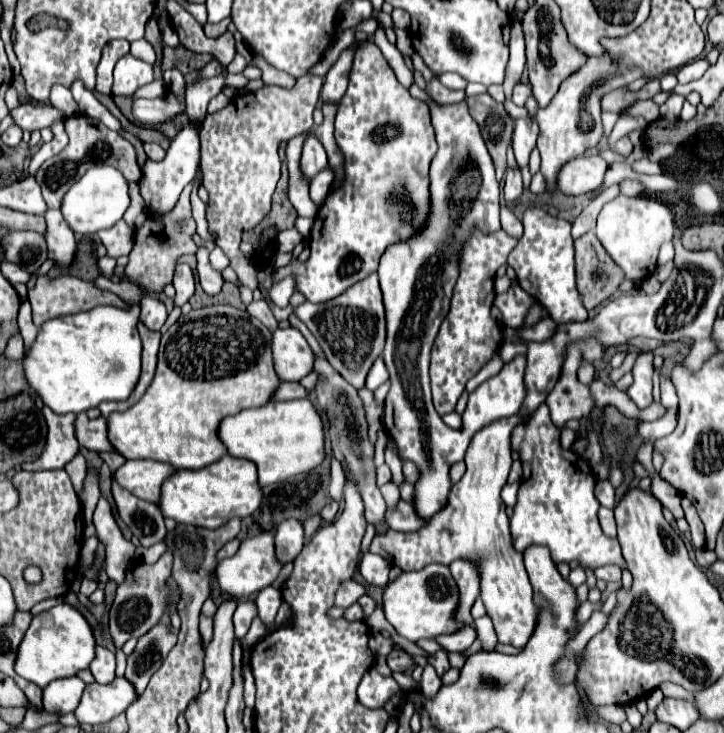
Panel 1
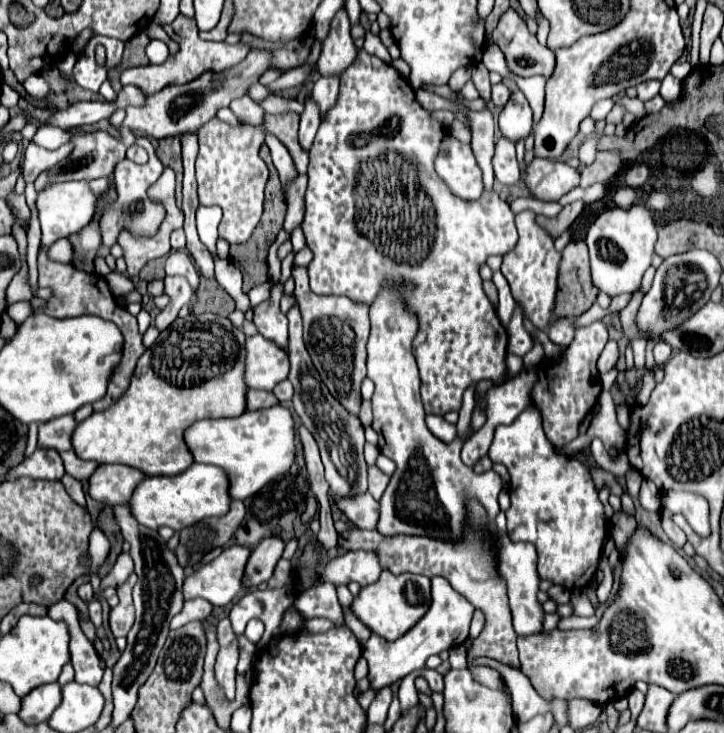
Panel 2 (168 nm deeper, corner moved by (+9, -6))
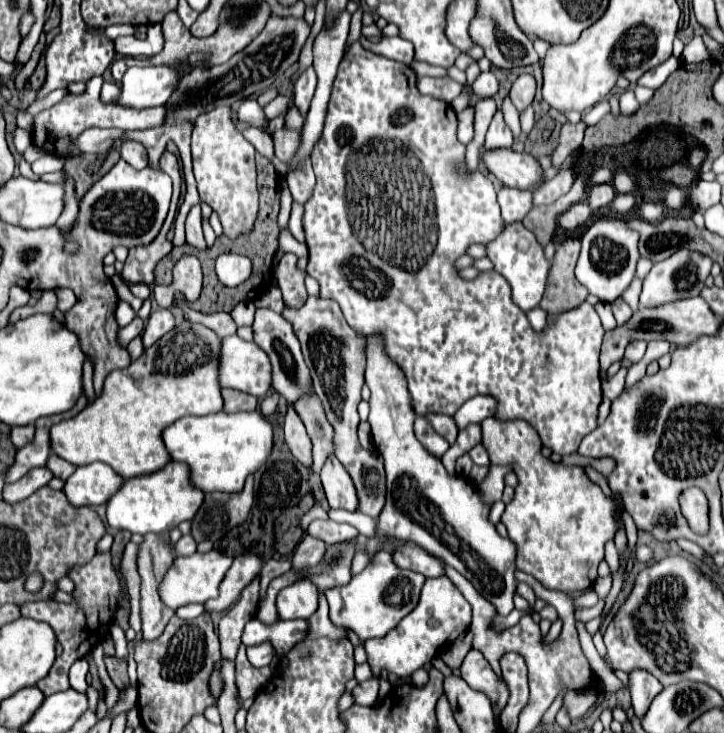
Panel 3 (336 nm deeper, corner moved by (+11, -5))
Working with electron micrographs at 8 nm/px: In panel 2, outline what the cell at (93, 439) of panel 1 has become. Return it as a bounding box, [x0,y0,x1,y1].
[38,416,76,452]

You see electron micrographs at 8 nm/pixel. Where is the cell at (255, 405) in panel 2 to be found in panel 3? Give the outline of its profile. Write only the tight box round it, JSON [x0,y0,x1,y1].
[224,389,258,413]

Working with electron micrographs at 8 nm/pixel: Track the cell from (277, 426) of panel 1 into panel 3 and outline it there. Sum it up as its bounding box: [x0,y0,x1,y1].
[162,409,274,493]

